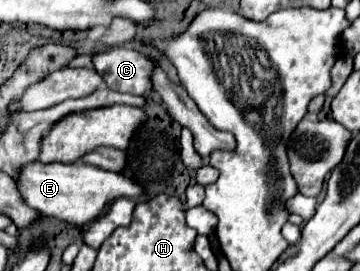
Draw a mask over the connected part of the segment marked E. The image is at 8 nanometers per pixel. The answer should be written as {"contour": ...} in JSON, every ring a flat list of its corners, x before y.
{"contour":[[80,160,76,162,52,162,52,164,30,164,26,168,22,168,22,172,18,174,18,190,22,192,24,200,40,210,46,216,58,218,62,222,74,224,74,226,84,226,94,222,104,208,114,202,116,198,136,198,136,196,144,196,146,188,136,184,134,180,126,178,124,174,118,172,110,172,110,170,102,170,102,168,94,168,90,164,84,164]]}

